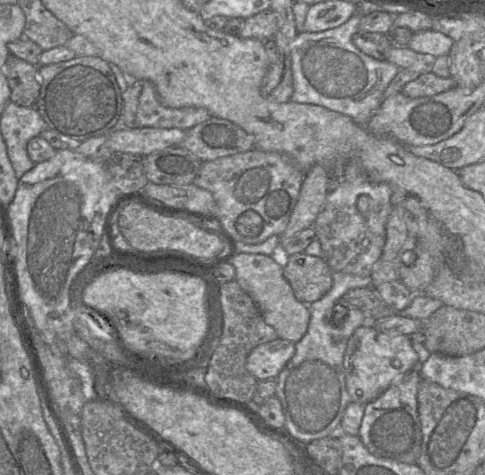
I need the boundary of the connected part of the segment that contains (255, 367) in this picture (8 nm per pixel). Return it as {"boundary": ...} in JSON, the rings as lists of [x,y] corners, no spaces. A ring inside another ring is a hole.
{"boundary":[[[278,338],[253,348],[245,366],[258,381],[276,379],[294,353],[294,342]]]}

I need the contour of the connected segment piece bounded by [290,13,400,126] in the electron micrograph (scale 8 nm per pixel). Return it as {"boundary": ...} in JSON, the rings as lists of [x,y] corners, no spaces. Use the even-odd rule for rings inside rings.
{"boundary":[[[354,13],[346,22],[344,22],[338,27],[326,29],[326,30],[319,31],[319,32],[303,31],[297,34],[294,41],[291,43],[291,64],[292,64],[292,74],[293,74],[293,93],[290,98],[291,101],[296,102],[296,103],[302,103],[302,104],[319,105],[329,110],[339,112],[339,113],[349,116],[358,125],[366,126],[369,119],[374,115],[374,113],[377,111],[377,109],[383,102],[384,91],[386,90],[386,88],[388,87],[392,79],[399,72],[400,68],[397,65],[387,60],[375,59],[365,54],[359,48],[355,46],[355,44],[352,41],[352,38],[353,38],[353,35],[359,31],[359,24],[360,24],[362,16],[365,16],[365,15],[359,15],[357,13]]]}

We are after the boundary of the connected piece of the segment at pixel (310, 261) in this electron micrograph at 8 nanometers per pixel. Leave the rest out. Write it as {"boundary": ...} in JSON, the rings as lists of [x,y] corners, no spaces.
{"boundary":[[[304,252],[289,256],[283,275],[290,284],[295,297],[310,304],[323,297],[332,286],[332,270],[320,257]]]}

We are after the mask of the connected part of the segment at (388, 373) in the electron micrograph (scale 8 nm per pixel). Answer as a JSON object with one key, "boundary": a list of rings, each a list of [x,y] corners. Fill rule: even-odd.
{"boundary":[[[362,325],[355,330],[347,342],[343,368],[350,402],[367,404],[376,399],[402,375],[417,369],[418,355],[412,347],[409,336],[382,333],[372,325]]]}

